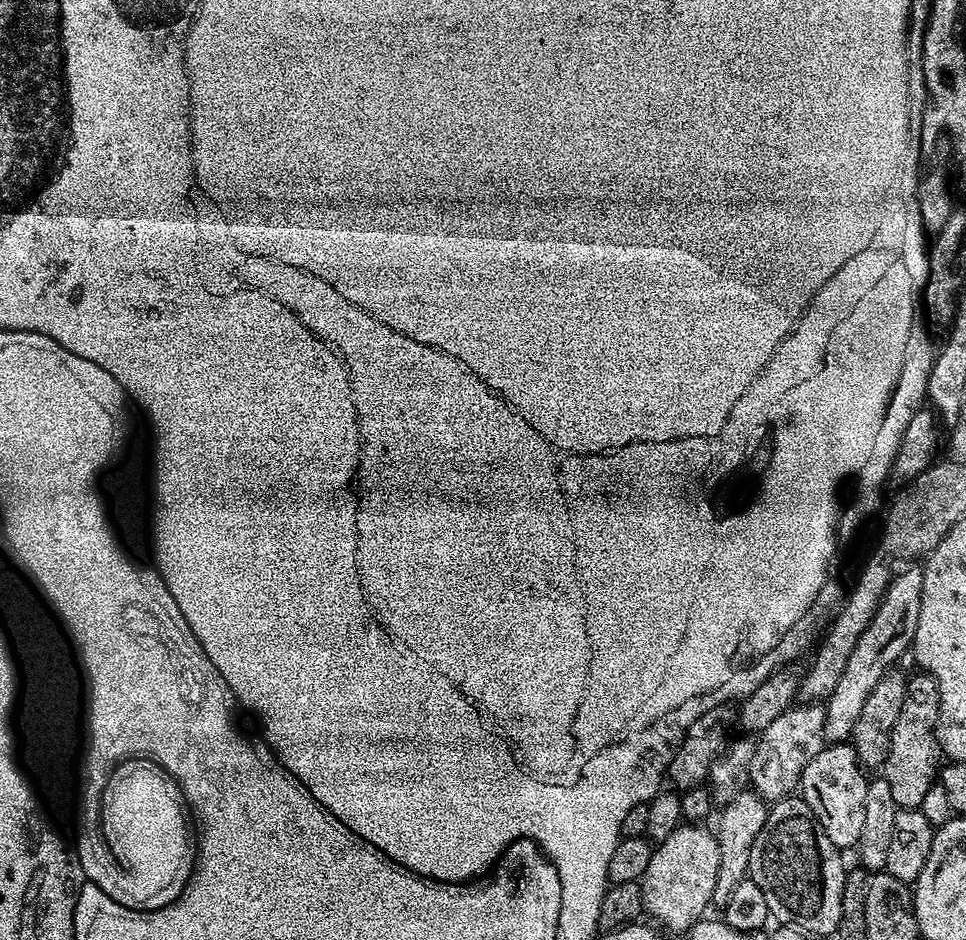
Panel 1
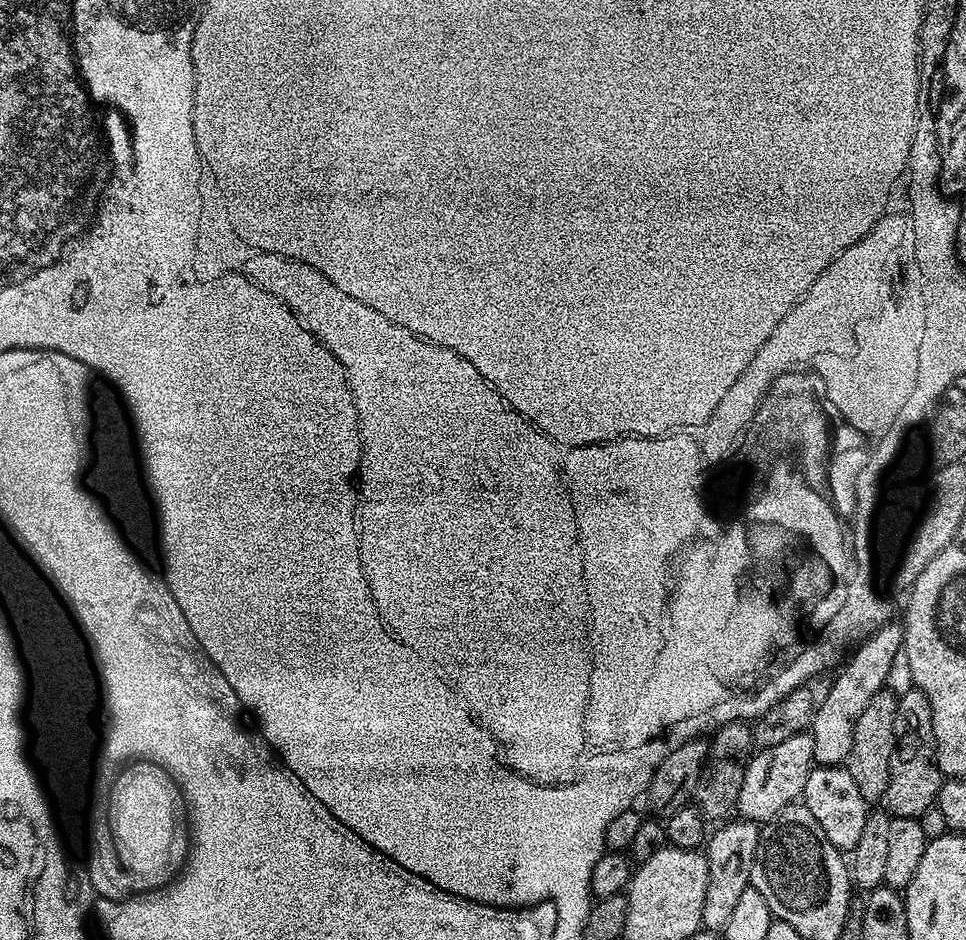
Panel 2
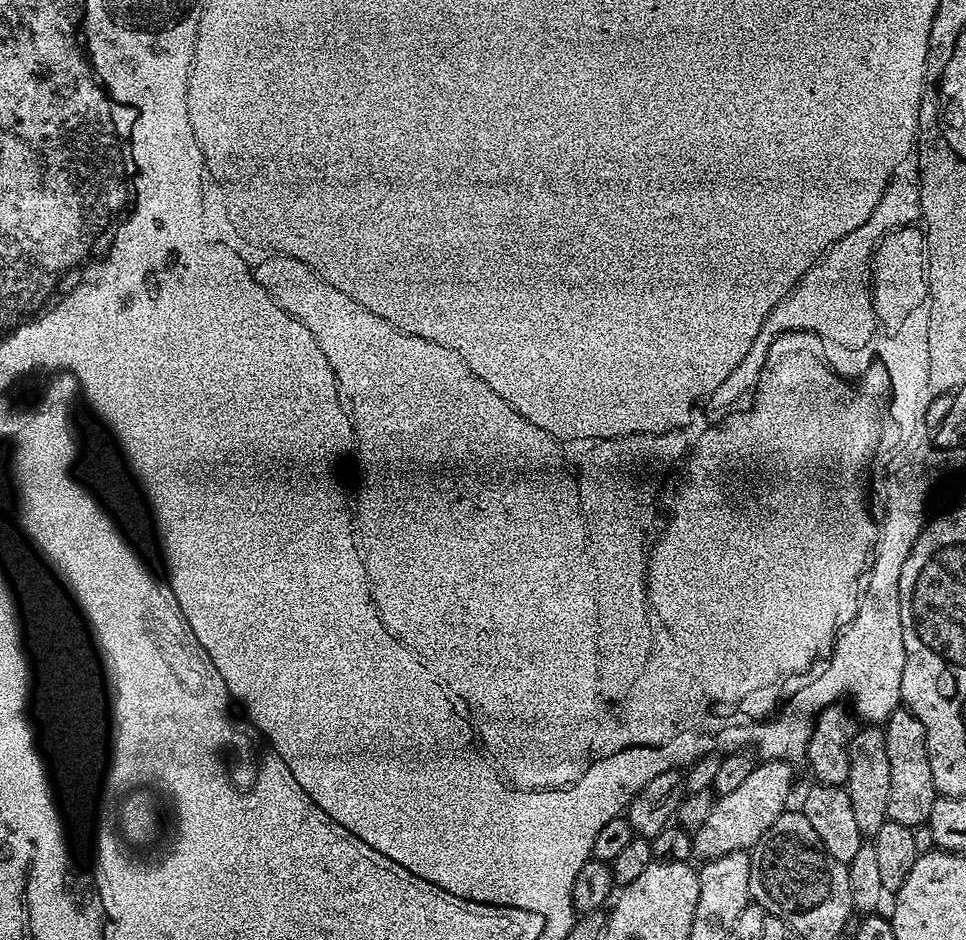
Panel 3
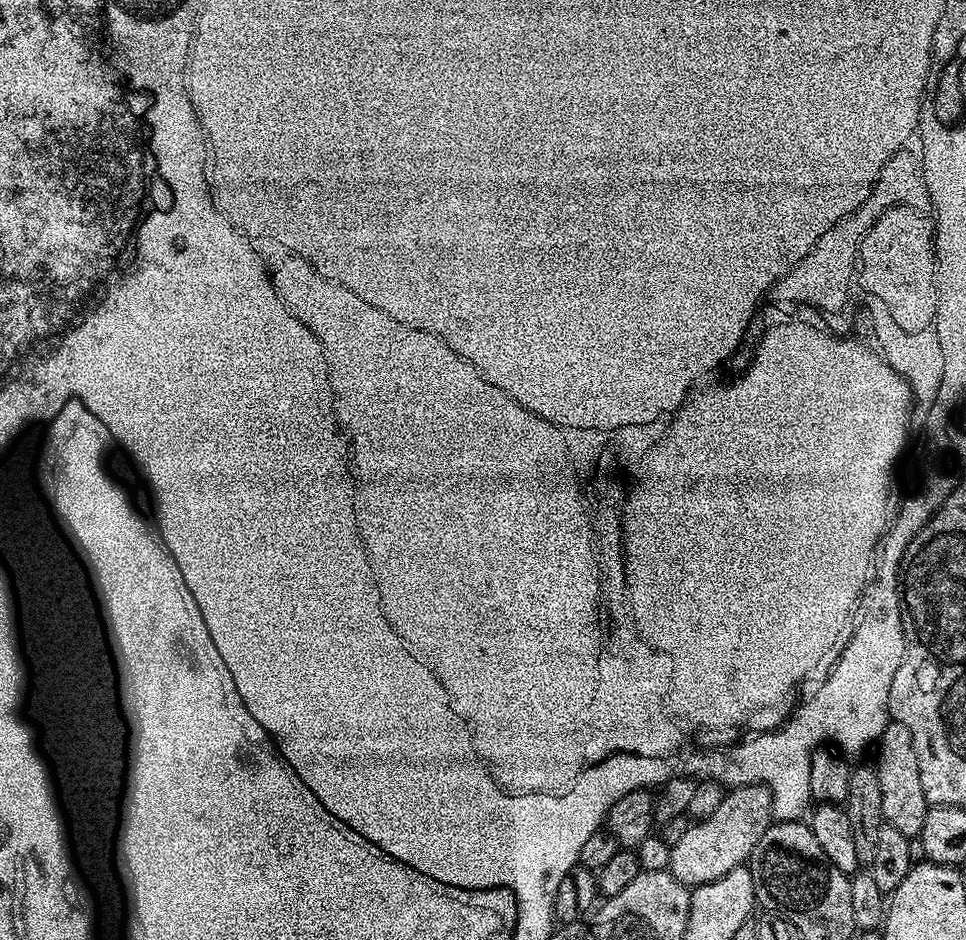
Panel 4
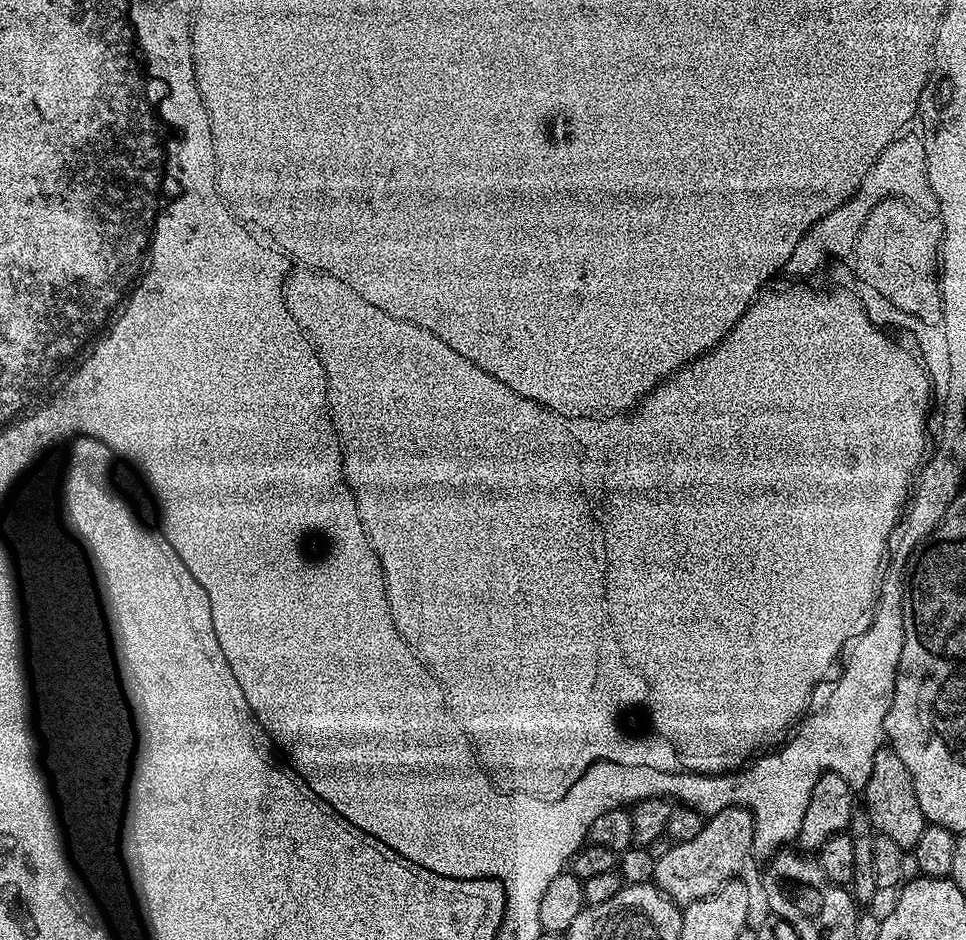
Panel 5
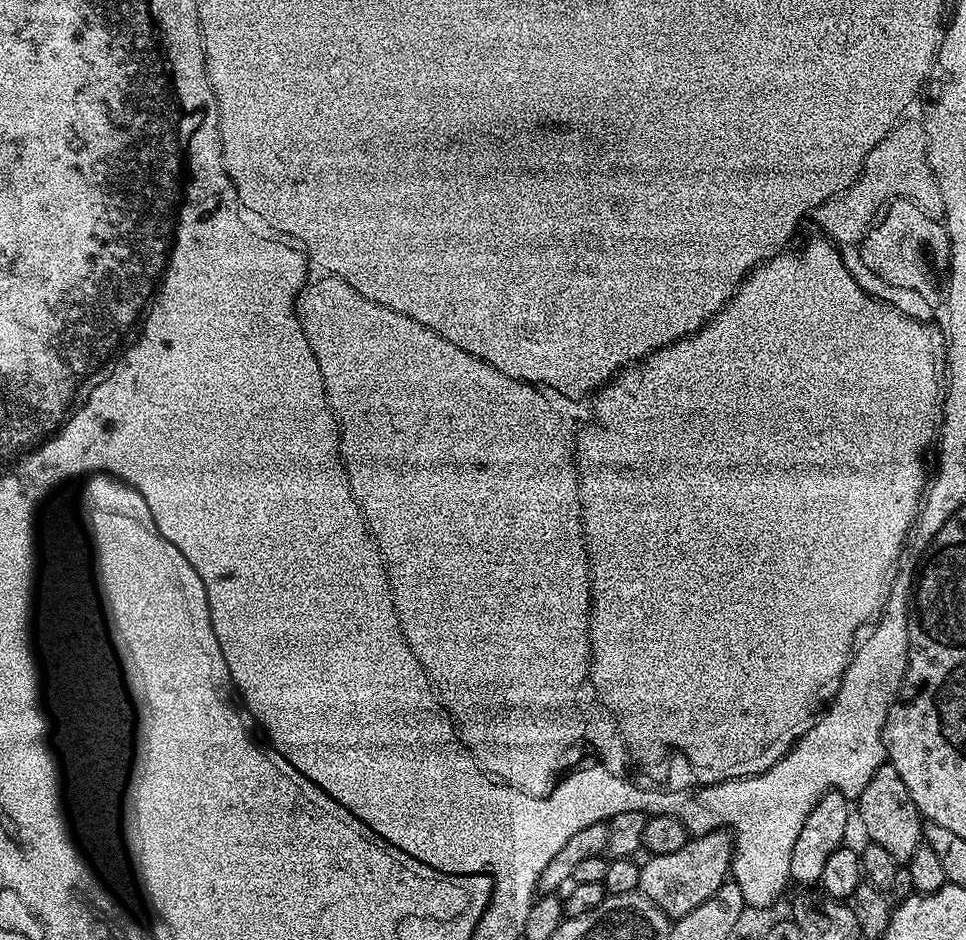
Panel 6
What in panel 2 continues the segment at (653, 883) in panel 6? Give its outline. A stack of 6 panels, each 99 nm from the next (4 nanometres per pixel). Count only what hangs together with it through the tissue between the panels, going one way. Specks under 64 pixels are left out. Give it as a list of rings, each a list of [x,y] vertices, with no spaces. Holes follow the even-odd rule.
[[[800,732],[797,736],[786,738],[786,742],[778,742],[778,746],[761,748],[755,754],[756,757],[753,755],[747,761],[749,764],[743,765],[741,792],[734,808],[743,819],[767,822],[788,804],[803,797],[808,769],[814,764],[814,742],[808,732]]]

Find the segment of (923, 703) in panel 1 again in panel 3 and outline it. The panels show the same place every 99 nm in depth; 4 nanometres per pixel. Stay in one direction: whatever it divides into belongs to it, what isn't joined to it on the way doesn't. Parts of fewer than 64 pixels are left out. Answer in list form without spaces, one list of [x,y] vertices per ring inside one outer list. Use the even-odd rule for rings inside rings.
[[[903,706],[888,715],[883,730],[886,738],[886,758],[890,758],[888,819],[910,829],[927,825],[930,809],[934,807],[938,793],[934,786],[934,774],[930,774],[926,730],[922,722],[918,722],[916,715]]]

